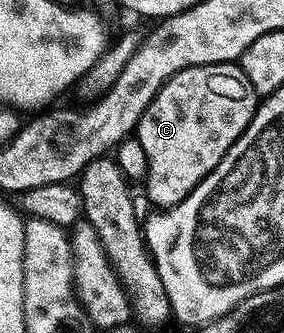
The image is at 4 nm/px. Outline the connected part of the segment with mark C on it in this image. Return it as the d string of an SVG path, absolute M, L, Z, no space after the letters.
M240 64L195 66L170 78L135 132L149 164L147 186L153 207L164 211L184 203L186 194L195 191L223 163L231 147L251 127L258 108L259 95Z

